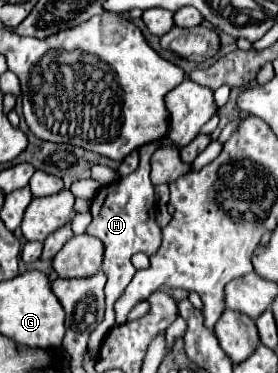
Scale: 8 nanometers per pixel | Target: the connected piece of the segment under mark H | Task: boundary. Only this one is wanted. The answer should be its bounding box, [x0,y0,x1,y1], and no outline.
[86,139,162,357]

